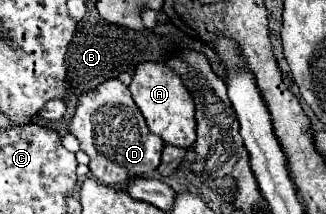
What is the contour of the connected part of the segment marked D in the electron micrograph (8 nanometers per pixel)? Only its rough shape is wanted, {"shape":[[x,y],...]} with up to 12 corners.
{"shape":[[128,86],[80,96],[70,134],[90,172],[118,186],[148,176],[164,142]]}

